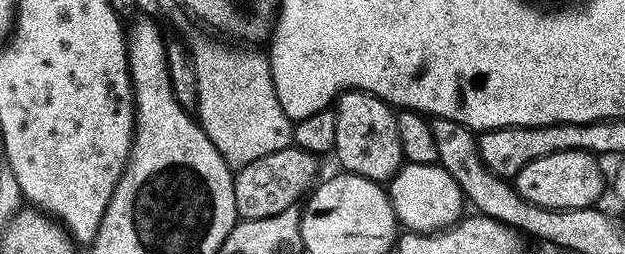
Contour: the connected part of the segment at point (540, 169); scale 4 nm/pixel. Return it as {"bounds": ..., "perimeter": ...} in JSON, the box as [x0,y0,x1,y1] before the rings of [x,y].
{"bounds":[513,150,603,210],"perimeter":[[[584,150],[553,152],[525,164],[525,168],[521,168],[521,172],[515,175],[513,187],[524,201],[543,209],[573,210],[594,207],[603,190],[603,174],[595,162],[598,162],[596,155],[587,154]]]}

